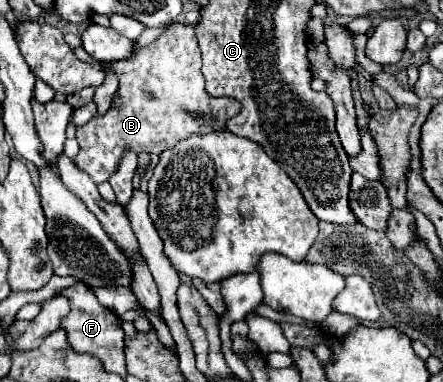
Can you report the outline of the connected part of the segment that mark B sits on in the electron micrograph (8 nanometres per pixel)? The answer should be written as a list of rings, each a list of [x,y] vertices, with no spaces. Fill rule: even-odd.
[[[175,22],[153,44],[139,48],[133,58],[111,64],[119,76],[119,104],[109,108],[105,116],[95,116],[91,122],[77,128],[75,138],[81,150],[75,158],[75,166],[87,172],[95,184],[101,184],[115,172],[125,148],[135,150],[137,154],[149,152],[159,156],[193,132],[207,134],[225,130],[225,122],[237,116],[241,106],[235,98],[227,96],[207,98],[203,104],[195,104],[193,74],[195,70],[201,70],[201,66],[195,64],[195,54],[201,54],[195,28]]]

